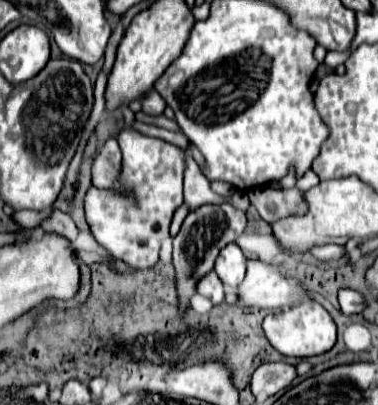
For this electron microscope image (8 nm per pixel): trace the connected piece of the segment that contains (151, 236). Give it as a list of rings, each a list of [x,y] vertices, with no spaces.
[[[127,126],[121,128],[117,142],[123,154],[117,176],[121,190],[89,186],[83,200],[85,218],[97,244],[109,250],[115,260],[135,270],[147,270],[157,264],[163,242],[171,240],[169,226],[175,210],[183,204],[185,150]]]

